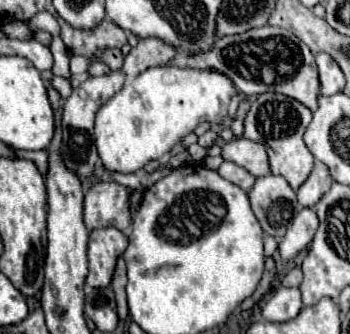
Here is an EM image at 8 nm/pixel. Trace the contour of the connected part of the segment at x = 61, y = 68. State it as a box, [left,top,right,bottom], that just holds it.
[54,47,74,83]

